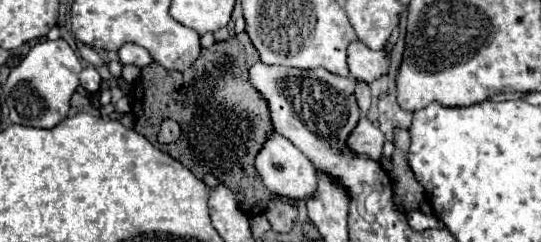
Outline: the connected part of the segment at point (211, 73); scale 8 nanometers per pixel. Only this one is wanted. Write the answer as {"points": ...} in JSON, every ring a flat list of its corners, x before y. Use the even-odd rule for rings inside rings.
{"points":[[238,33,226,41,214,43,210,49,202,49,198,61,186,71,166,71,158,63,144,67,132,101,136,119,134,131,180,161,198,179,204,181,206,175,214,175,230,187,238,207,248,217,260,215,272,195,254,169,254,157,272,133,268,105,248,83,248,67,254,63,258,63,258,51,246,33],[230,103,236,103,238,107,228,109,226,105],[164,119,176,119,180,123,182,137,176,143,158,143,156,137]]}

